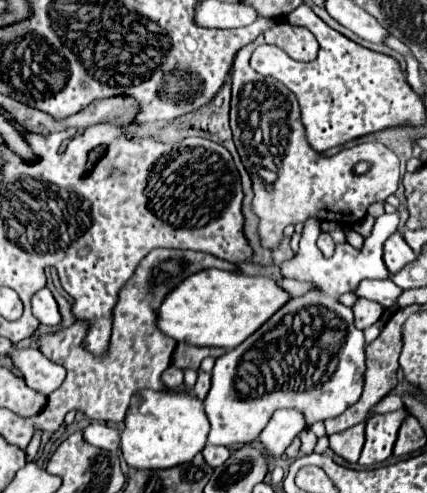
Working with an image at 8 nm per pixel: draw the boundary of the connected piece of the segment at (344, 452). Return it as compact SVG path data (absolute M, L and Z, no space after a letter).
M355 424L353 428L329 438L329 448L337 456L355 464L359 460L363 442L365 442L365 424Z

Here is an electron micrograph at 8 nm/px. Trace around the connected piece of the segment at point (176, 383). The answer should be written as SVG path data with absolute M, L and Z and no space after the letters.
M169 366L167 370L165 370L165 374L161 374L161 380L163 380L163 384L167 386L167 388L179 388L181 384L183 384L183 370L179 370L177 366Z

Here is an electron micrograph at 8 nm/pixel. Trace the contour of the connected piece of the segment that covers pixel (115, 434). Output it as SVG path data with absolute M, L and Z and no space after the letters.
M93 422L83 430L83 438L91 446L97 446L101 450L111 450L111 452L119 448L119 436L121 436L119 430L107 426L107 424L99 424L99 422Z

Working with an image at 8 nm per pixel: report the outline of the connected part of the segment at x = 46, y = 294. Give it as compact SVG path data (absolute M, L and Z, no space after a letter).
M41 288L39 292L33 294L31 308L33 308L33 316L43 326L57 326L59 320L61 320L59 310L57 310L57 302L55 302L53 294L49 292L49 288Z

